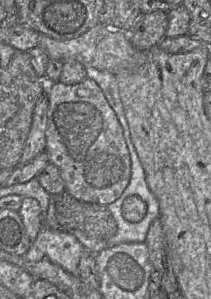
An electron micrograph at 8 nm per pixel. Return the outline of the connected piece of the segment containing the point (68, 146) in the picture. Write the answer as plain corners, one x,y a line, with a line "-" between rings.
87,77
80,83
66,85
46,83
48,98
45,152
49,162
57,166
65,182
65,191
77,200
109,205
118,199
131,176
131,161
123,129
99,86

